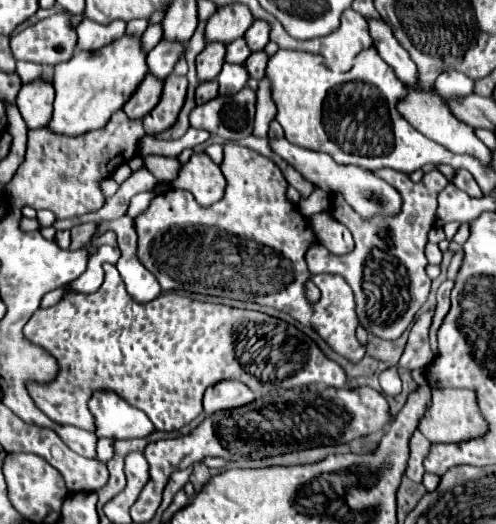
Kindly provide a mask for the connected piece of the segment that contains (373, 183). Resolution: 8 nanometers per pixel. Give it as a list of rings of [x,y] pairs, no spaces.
[[[270,138],[270,148],[274,154],[278,154],[280,158],[284,158],[288,164],[292,164],[304,178],[308,178],[314,186],[322,188],[324,192],[340,192],[344,196],[344,200],[362,216],[362,218],[370,218],[374,214],[382,214],[382,216],[392,216],[400,210],[402,206],[402,198],[400,194],[386,184],[384,180],[380,180],[378,176],[358,168],[358,166],[340,166],[336,164],[328,154],[324,152],[312,152],[312,150],[304,150],[300,146],[290,144],[284,138]]]

